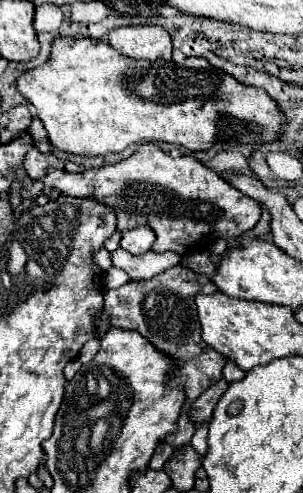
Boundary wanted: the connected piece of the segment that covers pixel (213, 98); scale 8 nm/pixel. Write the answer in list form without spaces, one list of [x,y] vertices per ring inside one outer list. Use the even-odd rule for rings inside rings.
[[[56,36],[52,40],[52,52],[50,52],[50,58],[48,62],[44,62],[42,66],[36,66],[28,72],[24,72],[20,78],[16,78],[16,90],[36,108],[36,114],[38,118],[42,120],[46,132],[48,132],[48,138],[50,138],[50,144],[62,152],[70,152],[70,154],[82,154],[82,156],[106,156],[110,152],[122,152],[126,150],[130,144],[134,142],[170,142],[170,144],[180,144],[180,146],[186,146],[188,150],[208,150],[212,148],[214,142],[220,142],[220,144],[228,144],[228,146],[236,146],[236,144],[248,144],[248,142],[274,142],[278,140],[280,136],[280,126],[284,124],[284,114],[280,112],[280,108],[276,106],[276,102],[266,94],[262,92],[262,88],[248,88],[244,84],[238,84],[232,76],[228,76],[226,72],[220,72],[218,68],[212,68],[212,64],[208,64],[206,58],[188,58],[182,66],[174,64],[174,62],[164,62],[164,60],[158,60],[158,62],[150,62],[150,60],[136,60],[136,58],[128,58],[120,52],[116,52],[110,44],[104,44],[102,40],[94,40],[94,38],[72,38],[72,36]],[[142,68],[142,84],[128,84],[128,78],[132,78],[138,70]]]

